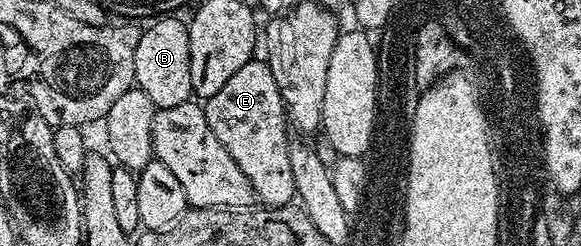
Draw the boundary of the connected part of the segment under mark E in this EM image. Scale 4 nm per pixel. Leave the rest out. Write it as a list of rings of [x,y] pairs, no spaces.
[[[254,60],[243,64],[215,96],[205,103],[207,124],[219,138],[219,143],[247,176],[256,197],[269,208],[286,207],[294,201],[297,189],[295,176],[291,173],[290,125],[287,123],[285,101],[275,76],[271,76],[268,61]]]

